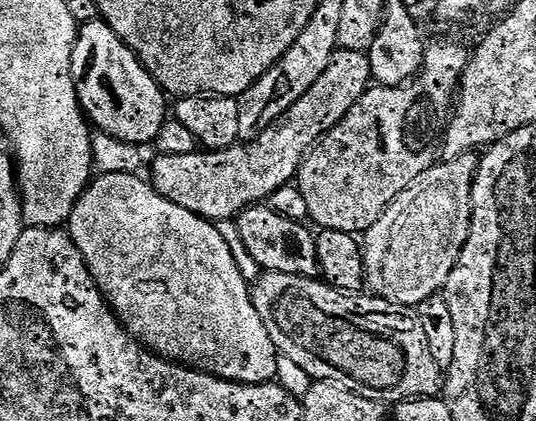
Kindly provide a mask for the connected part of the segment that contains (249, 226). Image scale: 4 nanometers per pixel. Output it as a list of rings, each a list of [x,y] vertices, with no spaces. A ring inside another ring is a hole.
[[[270,205],[247,207],[236,217],[242,247],[250,254],[251,261],[262,271],[313,276],[319,268],[315,236],[310,236],[308,228],[297,227],[292,220],[285,219],[280,212],[266,206]]]

